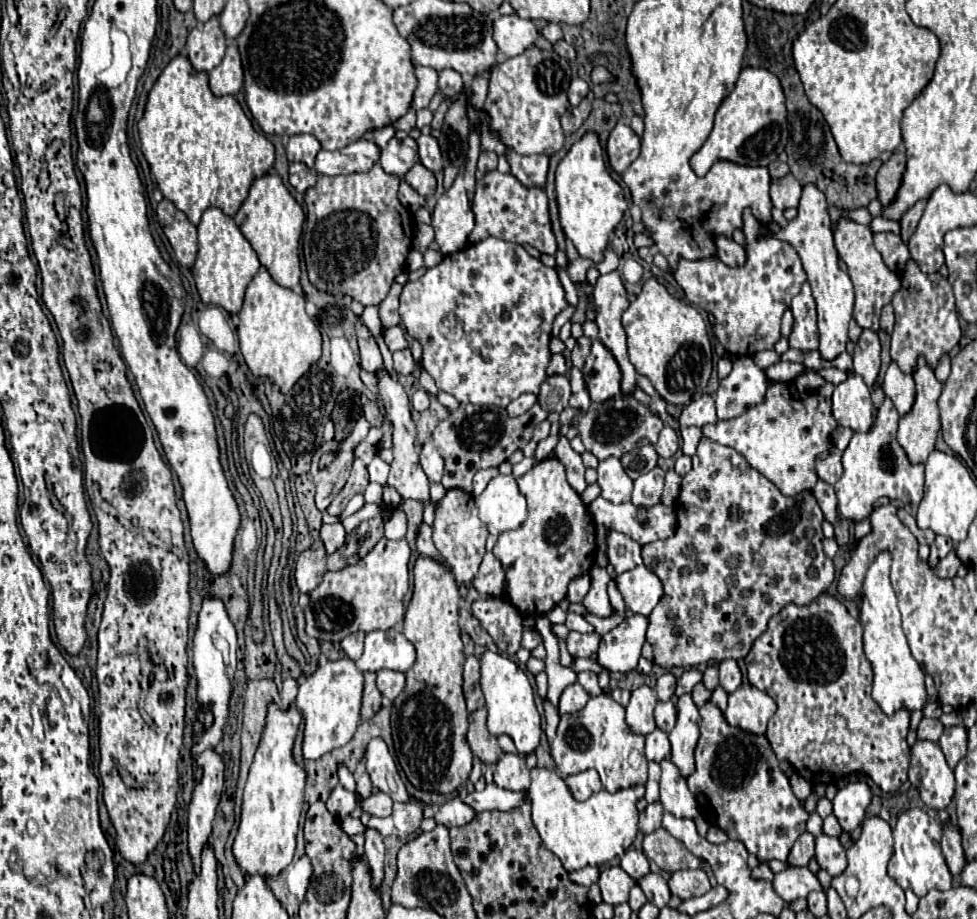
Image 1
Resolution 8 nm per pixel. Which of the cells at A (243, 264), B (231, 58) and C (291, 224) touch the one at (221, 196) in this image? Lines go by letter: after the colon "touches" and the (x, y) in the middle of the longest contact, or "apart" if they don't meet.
A: touches (218, 208)
B: touches (215, 94)
C: touches (248, 190)

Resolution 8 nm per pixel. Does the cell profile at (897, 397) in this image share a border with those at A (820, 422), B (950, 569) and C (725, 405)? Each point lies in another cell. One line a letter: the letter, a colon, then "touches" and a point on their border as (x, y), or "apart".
A: apart
B: apart
C: apart

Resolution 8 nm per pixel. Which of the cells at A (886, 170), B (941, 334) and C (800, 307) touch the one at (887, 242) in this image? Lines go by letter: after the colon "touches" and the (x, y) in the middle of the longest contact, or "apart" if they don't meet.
A: apart
B: touches (904, 268)
C: apart

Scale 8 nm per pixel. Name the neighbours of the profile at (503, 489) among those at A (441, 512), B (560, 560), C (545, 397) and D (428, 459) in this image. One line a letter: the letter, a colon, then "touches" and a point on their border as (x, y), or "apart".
A: touches (478, 516)
B: touches (526, 506)
C: apart
D: apart

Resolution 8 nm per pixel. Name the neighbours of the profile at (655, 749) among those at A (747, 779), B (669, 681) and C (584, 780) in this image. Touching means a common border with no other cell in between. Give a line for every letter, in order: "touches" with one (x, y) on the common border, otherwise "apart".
A: apart
B: apart
C: apart

